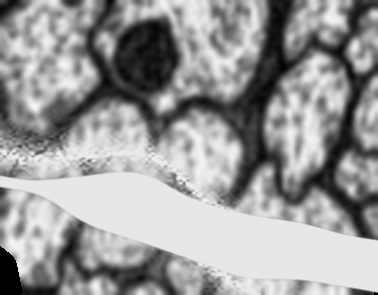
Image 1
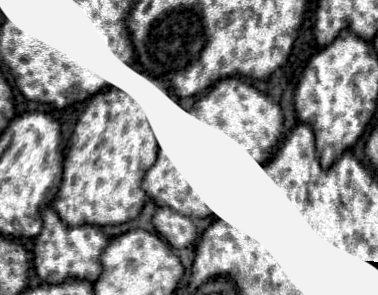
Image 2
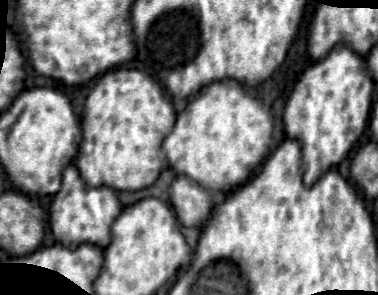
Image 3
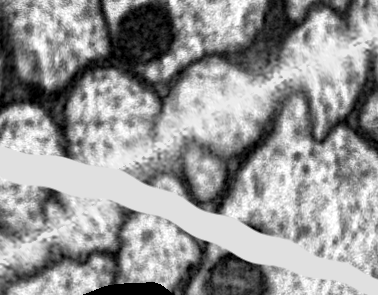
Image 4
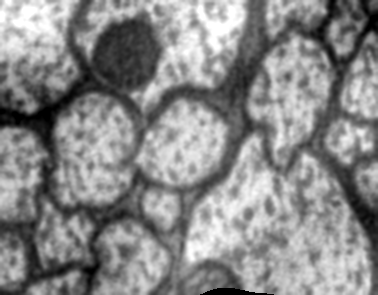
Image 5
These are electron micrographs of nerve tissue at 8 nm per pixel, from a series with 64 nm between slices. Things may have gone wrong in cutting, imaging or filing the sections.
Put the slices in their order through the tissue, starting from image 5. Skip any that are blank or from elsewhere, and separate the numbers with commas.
5, 1, 2, 3, 4

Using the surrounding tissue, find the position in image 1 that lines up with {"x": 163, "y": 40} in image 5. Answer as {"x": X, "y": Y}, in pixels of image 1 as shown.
{"x": 182, "y": 50}

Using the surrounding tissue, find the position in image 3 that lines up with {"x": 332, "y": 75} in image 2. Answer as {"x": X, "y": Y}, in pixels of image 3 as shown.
{"x": 323, "y": 88}

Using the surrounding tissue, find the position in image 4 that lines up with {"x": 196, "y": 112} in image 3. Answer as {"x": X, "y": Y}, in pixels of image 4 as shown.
{"x": 182, "y": 95}

